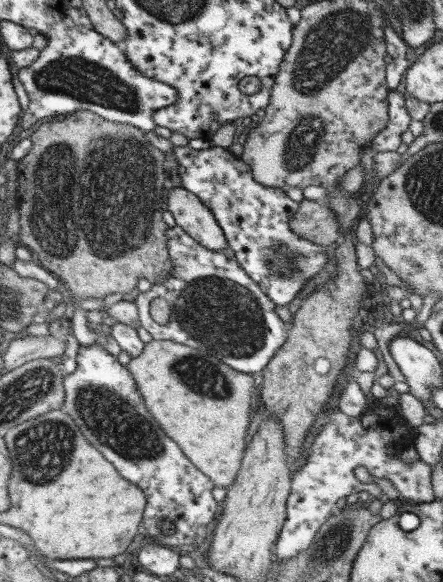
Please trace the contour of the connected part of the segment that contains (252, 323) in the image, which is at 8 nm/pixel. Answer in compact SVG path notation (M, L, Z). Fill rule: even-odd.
M177 225L168 227L164 233L171 270L161 282L151 284L147 291L140 292L134 299L141 328L149 332L151 338L155 340L170 340L204 351L237 372L252 375L262 370L273 353L284 344L288 333L285 324L273 311L275 304L237 264L229 248L217 252L207 250ZM153 298L163 298L170 308L169 322L165 325L155 323L149 317L149 302Z

